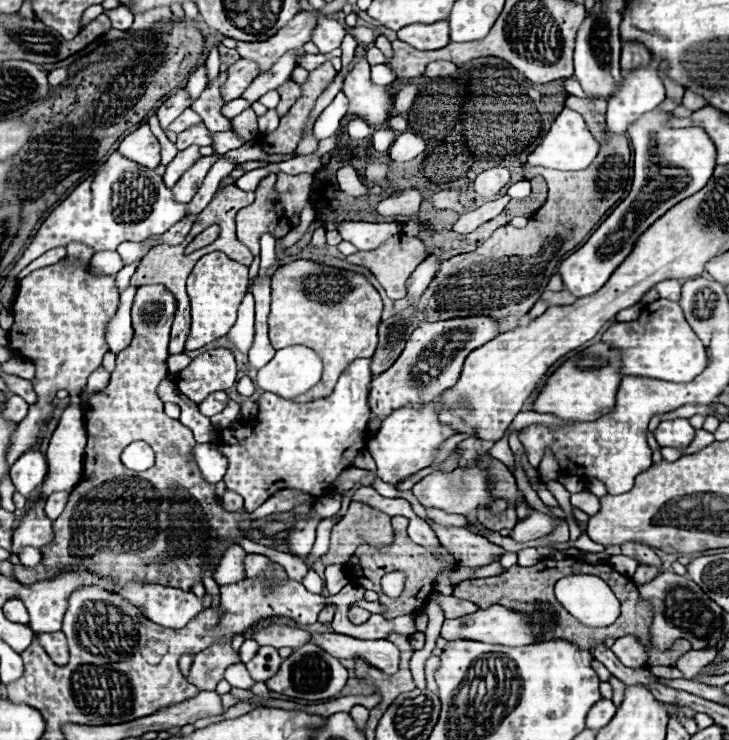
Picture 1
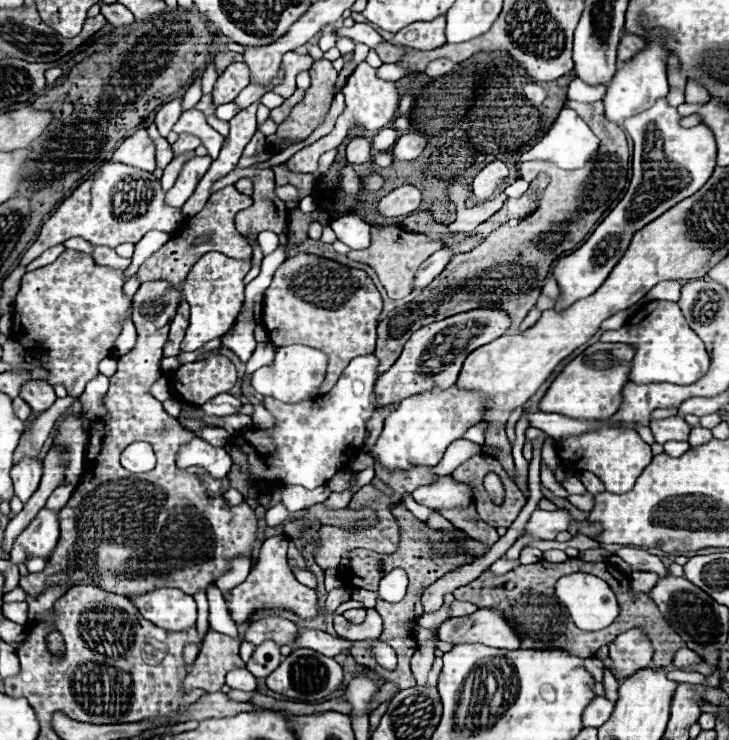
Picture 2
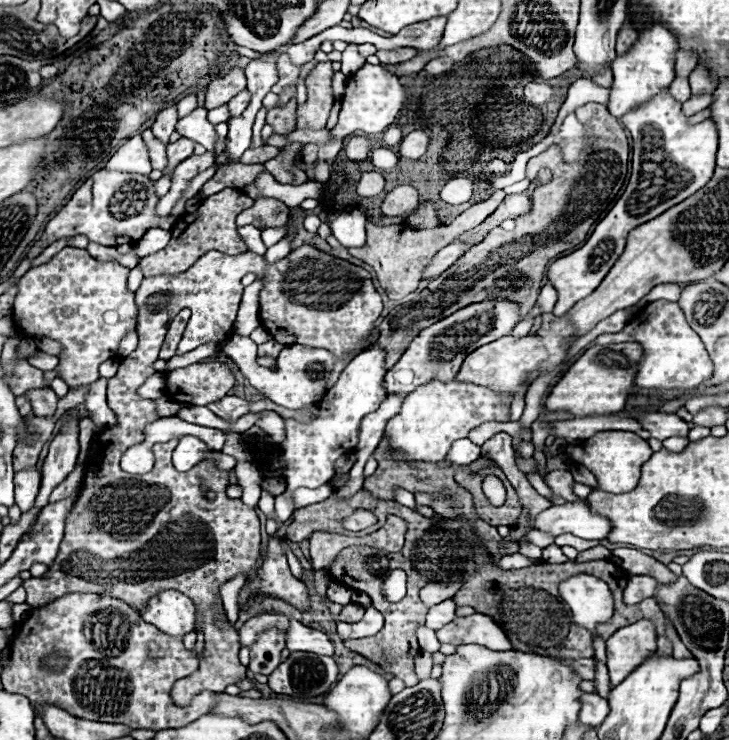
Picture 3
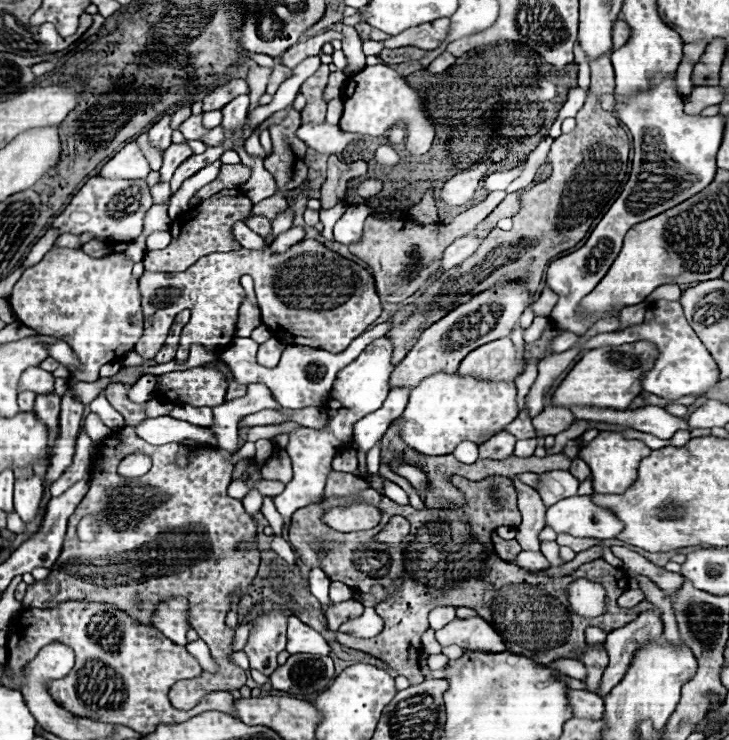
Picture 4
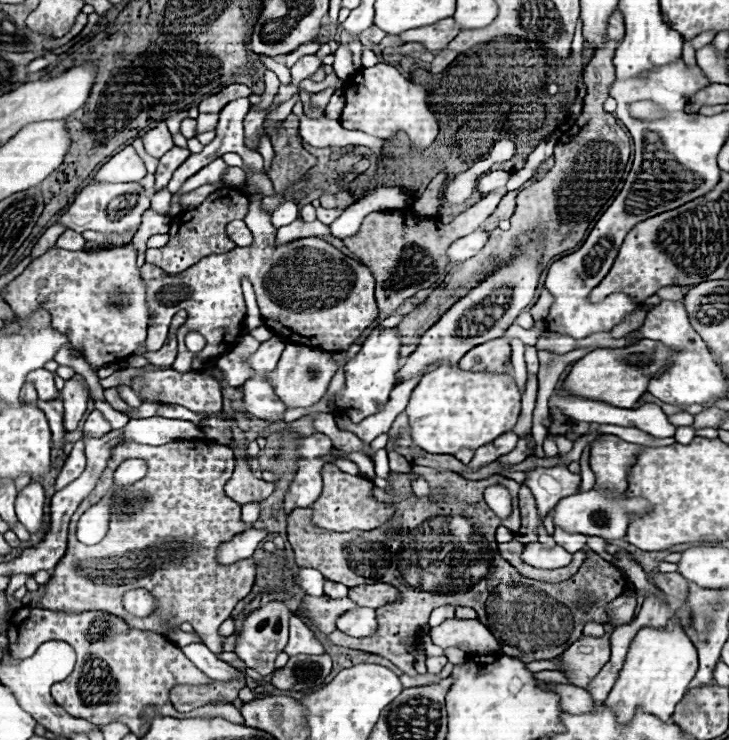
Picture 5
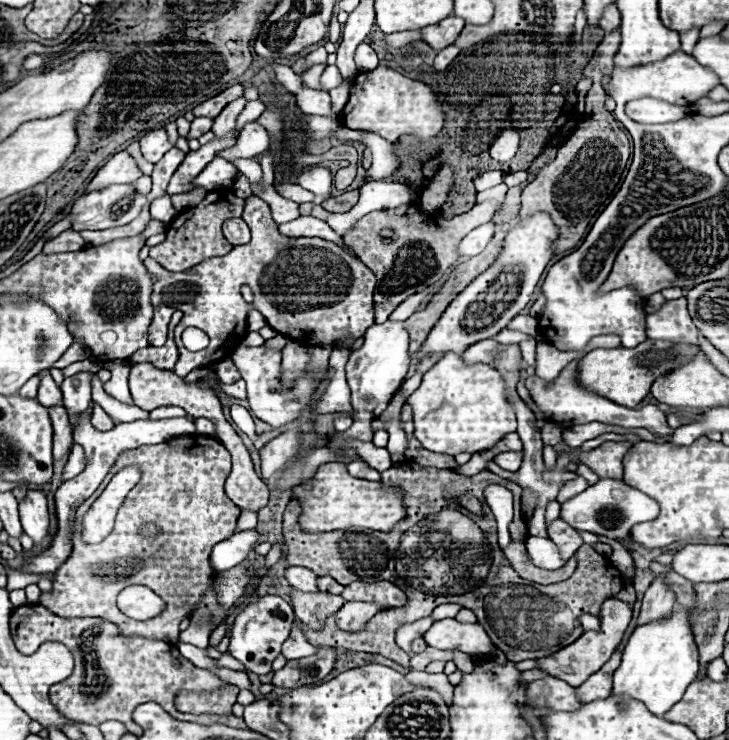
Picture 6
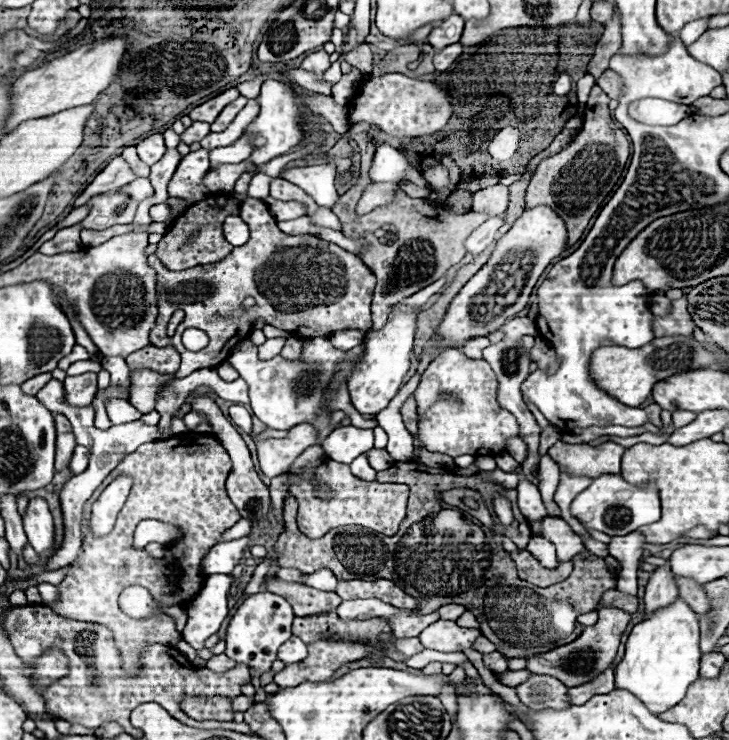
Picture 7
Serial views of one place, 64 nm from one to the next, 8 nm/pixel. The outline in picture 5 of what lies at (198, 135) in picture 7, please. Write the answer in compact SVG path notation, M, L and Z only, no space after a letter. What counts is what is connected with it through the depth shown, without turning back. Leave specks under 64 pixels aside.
M200 114L196 118L198 122L198 132L206 132L206 130L214 130L218 124L218 114Z

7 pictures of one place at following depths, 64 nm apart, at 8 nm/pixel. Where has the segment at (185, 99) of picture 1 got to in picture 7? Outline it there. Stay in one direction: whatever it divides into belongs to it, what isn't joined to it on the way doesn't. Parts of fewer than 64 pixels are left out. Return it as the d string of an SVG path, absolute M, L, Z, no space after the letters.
M158 132L158 134L150 134L148 138L144 138L144 140L140 140L138 144L136 144L136 148L138 148L138 156L146 162L146 164L156 164L162 156L164 156L164 152L166 152L166 144L164 144L164 136Z

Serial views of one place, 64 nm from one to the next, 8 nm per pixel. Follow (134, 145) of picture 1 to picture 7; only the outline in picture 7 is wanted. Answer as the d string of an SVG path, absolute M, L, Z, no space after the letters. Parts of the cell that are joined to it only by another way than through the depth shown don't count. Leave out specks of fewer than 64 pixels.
M116 156L108 162L108 166L88 184L88 188L78 196L78 200L74 202L74 208L82 206L88 202L90 196L102 194L102 192L110 192L116 188L122 188L126 184L130 184L132 180L136 180L130 164L126 164L126 160L122 156Z

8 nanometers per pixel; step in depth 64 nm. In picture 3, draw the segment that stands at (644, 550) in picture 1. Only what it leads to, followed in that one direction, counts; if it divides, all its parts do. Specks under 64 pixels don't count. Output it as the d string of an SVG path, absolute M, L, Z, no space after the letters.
M616 548L612 550L614 556L618 556L622 560L622 566L628 574L646 574L646 576L654 576L660 584L670 584L674 580L678 580L678 576L674 576L662 562L658 562L652 556L642 554L640 550L632 550L632 548Z

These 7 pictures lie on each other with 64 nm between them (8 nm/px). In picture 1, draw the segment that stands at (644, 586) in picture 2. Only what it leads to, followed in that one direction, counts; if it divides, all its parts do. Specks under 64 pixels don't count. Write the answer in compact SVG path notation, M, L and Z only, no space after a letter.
M640 564L638 570L636 570L636 574L632 576L632 580L634 580L636 584L644 584L644 582L650 582L650 580L652 580L654 576L658 576L658 574L660 574L658 568L650 568L650 566Z

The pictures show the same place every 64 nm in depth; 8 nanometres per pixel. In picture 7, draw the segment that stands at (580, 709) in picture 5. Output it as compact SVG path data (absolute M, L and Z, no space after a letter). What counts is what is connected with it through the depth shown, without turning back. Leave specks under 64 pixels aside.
M534 674L530 680L516 686L516 692L522 704L526 704L532 710L562 710L572 706L568 700L568 688L554 676Z

